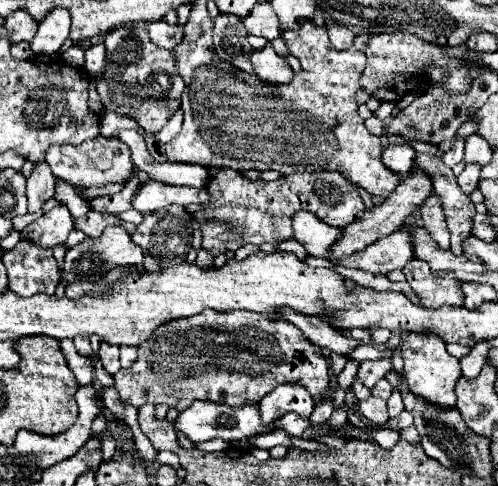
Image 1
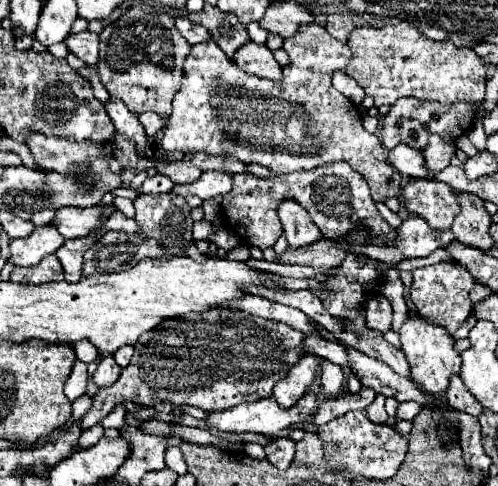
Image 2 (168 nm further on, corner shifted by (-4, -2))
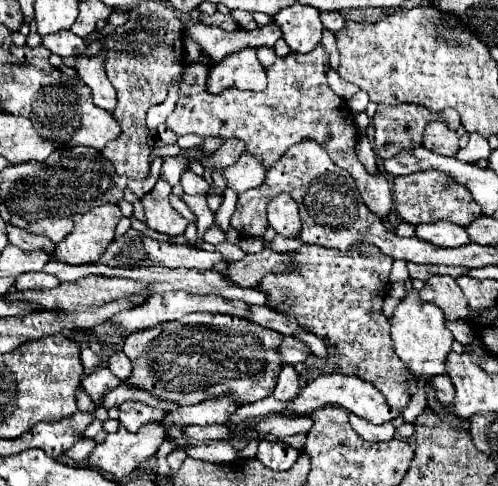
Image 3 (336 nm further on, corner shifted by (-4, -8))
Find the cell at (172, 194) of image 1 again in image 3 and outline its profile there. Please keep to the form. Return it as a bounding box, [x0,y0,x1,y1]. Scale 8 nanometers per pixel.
[222,152,266,194]

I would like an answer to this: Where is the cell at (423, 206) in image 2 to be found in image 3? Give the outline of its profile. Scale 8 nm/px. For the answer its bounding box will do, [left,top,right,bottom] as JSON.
[392,170,482,226]

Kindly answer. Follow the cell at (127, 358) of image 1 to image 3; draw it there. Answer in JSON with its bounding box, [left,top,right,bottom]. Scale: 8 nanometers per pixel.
[108,350,130,380]

